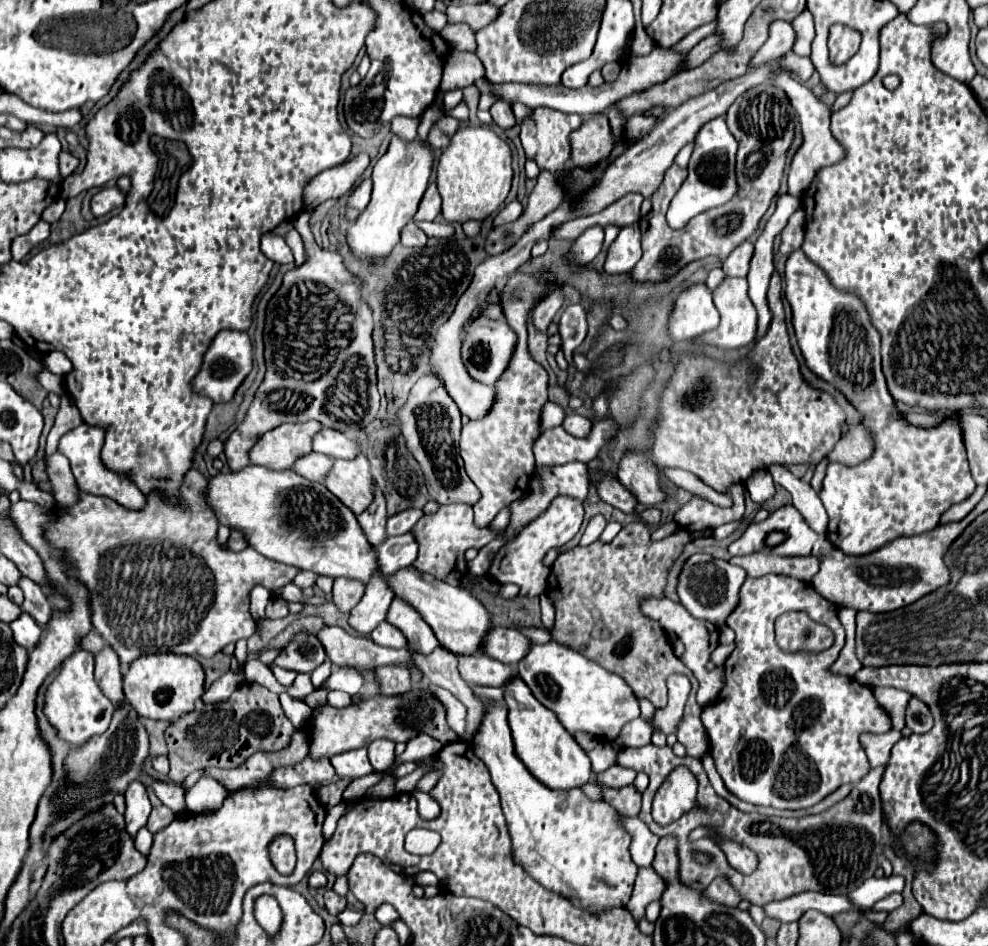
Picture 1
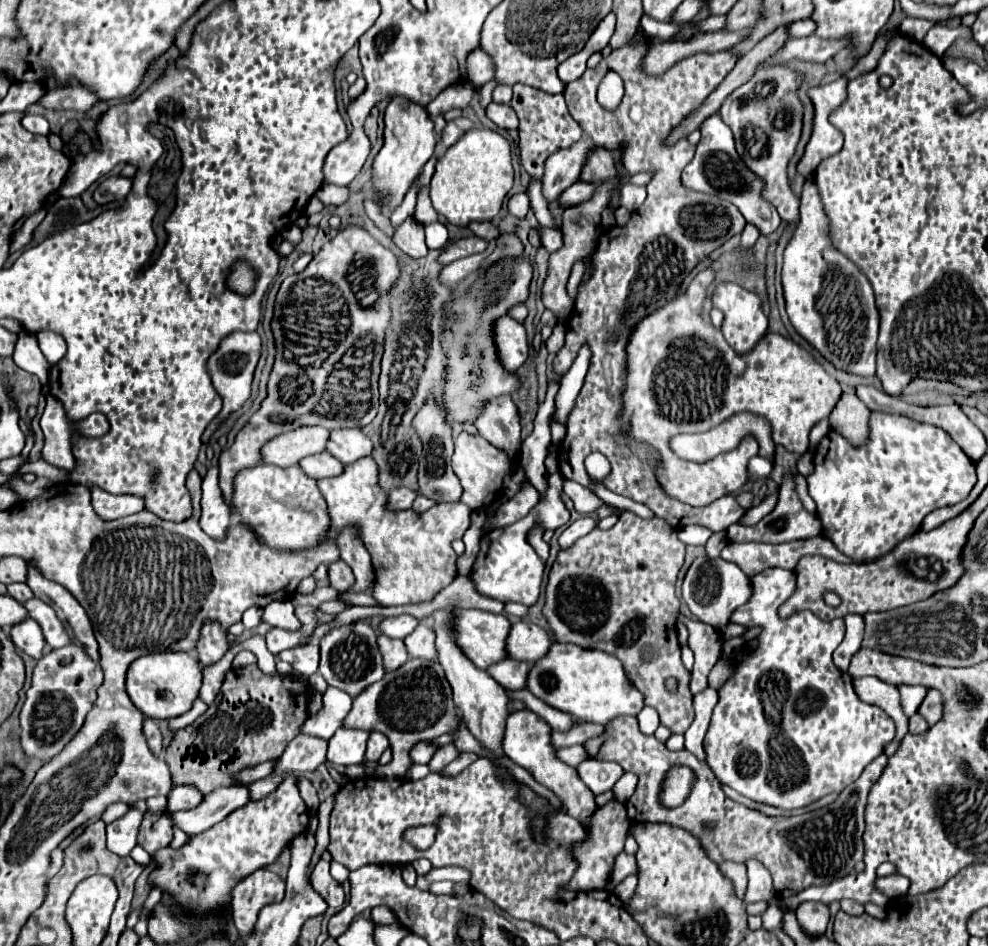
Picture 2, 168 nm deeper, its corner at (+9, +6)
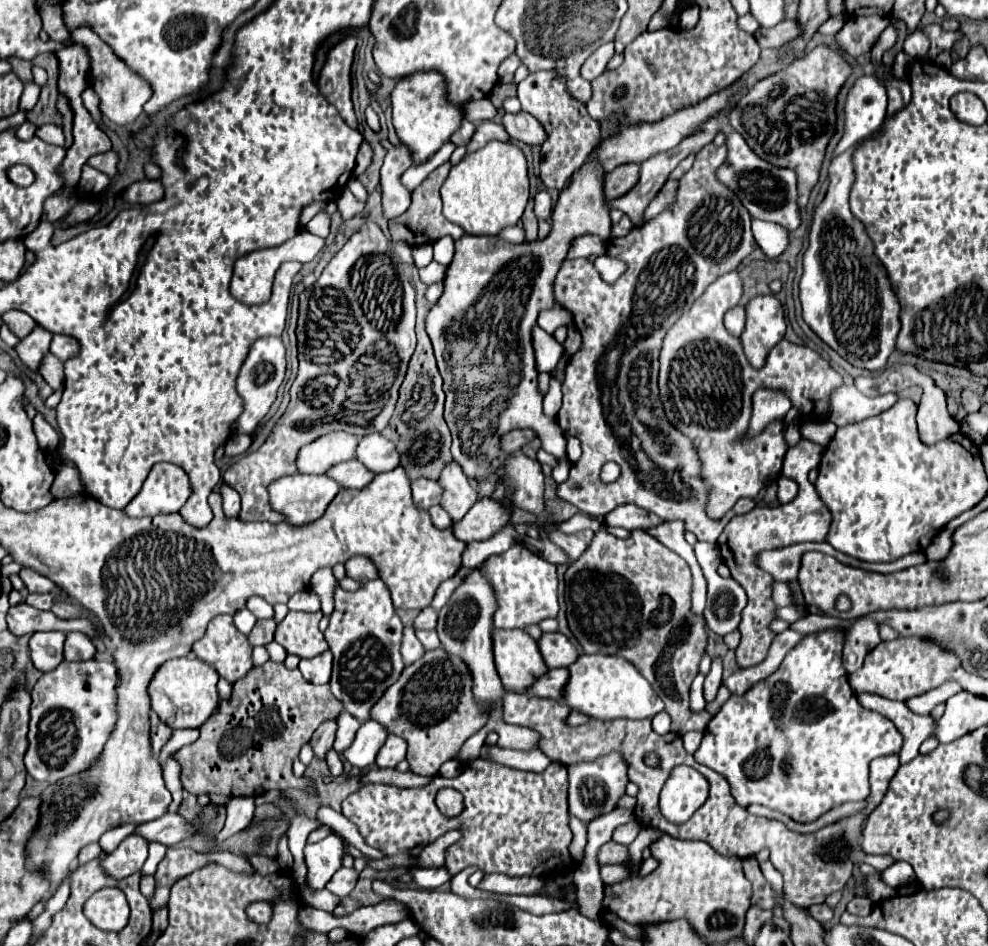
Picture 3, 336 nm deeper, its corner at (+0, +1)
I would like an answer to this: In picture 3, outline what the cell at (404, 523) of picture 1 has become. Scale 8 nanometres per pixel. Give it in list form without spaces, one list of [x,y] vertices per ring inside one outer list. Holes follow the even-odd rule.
[[[419,477],[411,483],[413,487],[413,501],[417,503],[417,507],[421,509],[429,509],[433,505],[441,503],[441,495],[443,495],[443,487],[439,481],[431,481],[425,477]]]

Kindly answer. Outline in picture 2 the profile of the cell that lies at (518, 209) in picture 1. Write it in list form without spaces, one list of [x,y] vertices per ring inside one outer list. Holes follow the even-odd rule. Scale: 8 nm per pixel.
[[[524,192],[514,194],[514,196],[508,200],[508,212],[510,212],[512,216],[516,216],[516,218],[524,218],[526,212],[528,212],[528,208],[530,208],[530,200],[528,200],[528,196],[526,196]]]

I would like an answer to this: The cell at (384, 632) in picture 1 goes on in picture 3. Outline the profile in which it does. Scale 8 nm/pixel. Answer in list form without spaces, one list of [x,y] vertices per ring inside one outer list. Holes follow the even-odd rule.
[[[427,607],[427,609],[423,609],[421,613],[419,613],[419,617],[415,619],[415,629],[435,629],[435,625],[437,625],[437,615],[439,615],[439,611],[437,609],[433,609],[433,607]]]

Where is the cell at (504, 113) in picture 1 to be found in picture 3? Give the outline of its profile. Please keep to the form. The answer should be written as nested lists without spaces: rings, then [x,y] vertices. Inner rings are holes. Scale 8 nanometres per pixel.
[[[525,111],[505,113],[503,125],[515,141],[521,141],[527,145],[543,145],[543,141],[547,139],[547,131],[543,129],[543,125]]]

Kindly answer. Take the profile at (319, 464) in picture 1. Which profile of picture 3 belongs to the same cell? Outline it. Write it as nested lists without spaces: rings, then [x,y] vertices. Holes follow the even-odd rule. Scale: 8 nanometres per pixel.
[[[351,459],[347,463],[337,463],[335,467],[331,467],[331,471],[327,471],[327,475],[335,479],[341,487],[347,487],[347,489],[363,489],[375,477],[375,473],[369,471],[357,459]]]

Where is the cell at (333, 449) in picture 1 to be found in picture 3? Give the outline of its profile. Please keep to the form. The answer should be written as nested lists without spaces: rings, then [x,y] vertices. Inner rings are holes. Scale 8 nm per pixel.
[[[371,433],[361,439],[357,459],[375,473],[393,471],[399,467],[399,451],[393,441],[385,439],[381,433]]]

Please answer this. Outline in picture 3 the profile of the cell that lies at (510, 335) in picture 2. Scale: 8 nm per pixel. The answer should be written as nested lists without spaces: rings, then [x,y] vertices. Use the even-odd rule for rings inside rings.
[[[535,327],[533,331],[533,347],[535,347],[539,371],[551,373],[563,355],[563,347],[555,341],[553,335],[545,333],[541,327]]]

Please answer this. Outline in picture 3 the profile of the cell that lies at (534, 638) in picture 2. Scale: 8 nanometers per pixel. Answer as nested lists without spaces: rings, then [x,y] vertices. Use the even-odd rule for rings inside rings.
[[[543,633],[539,647],[545,657],[545,663],[551,669],[553,667],[569,667],[579,657],[577,647],[563,633]]]

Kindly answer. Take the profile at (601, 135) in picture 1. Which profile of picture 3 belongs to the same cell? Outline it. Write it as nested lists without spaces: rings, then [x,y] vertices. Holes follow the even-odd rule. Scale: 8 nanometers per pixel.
[[[623,165],[605,175],[605,197],[619,199],[639,181],[639,165]]]

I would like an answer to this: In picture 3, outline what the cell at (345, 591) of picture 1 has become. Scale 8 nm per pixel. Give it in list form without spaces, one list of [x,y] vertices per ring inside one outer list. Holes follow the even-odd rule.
[[[353,557],[345,563],[345,569],[347,569],[347,577],[351,579],[357,579],[361,583],[365,581],[371,581],[371,579],[379,579],[379,571],[375,567],[375,563],[367,557]]]

